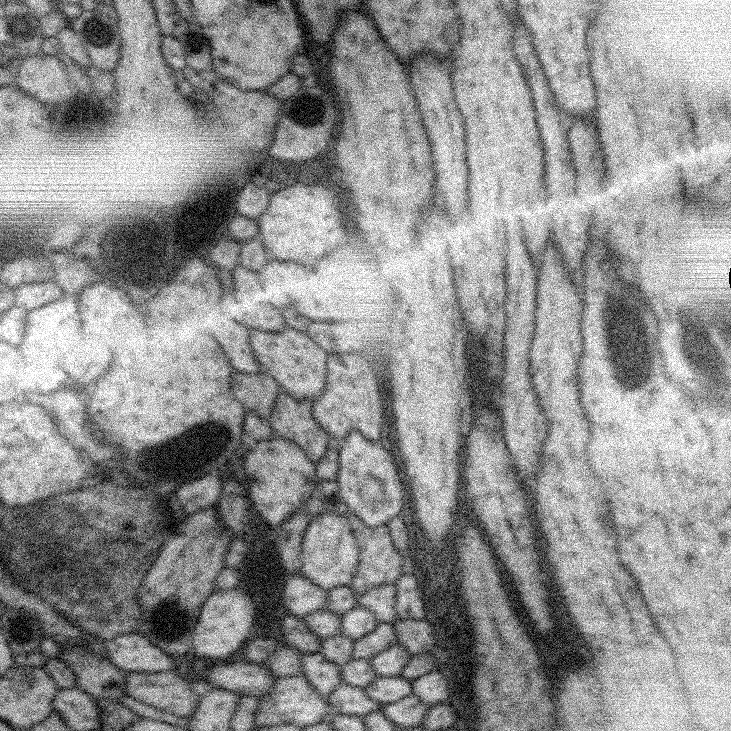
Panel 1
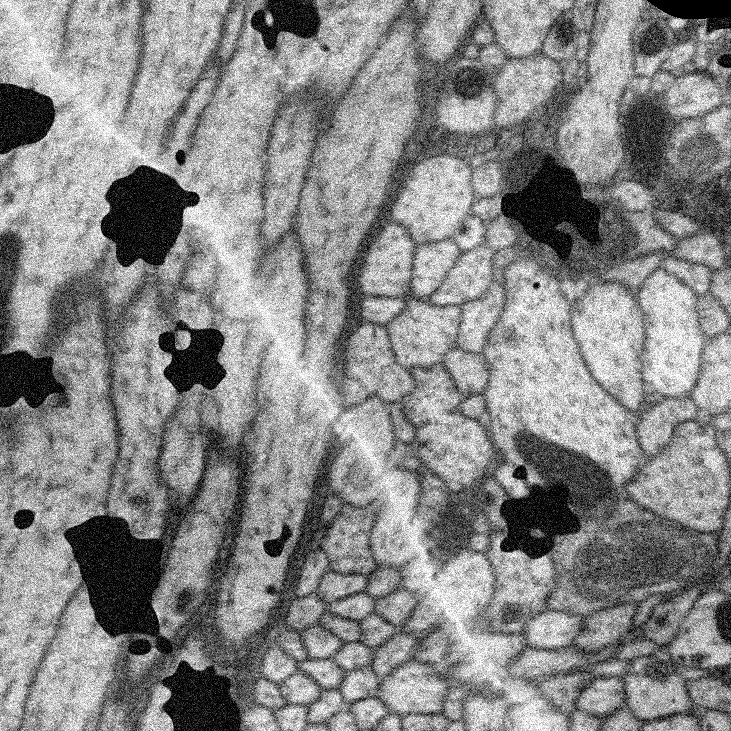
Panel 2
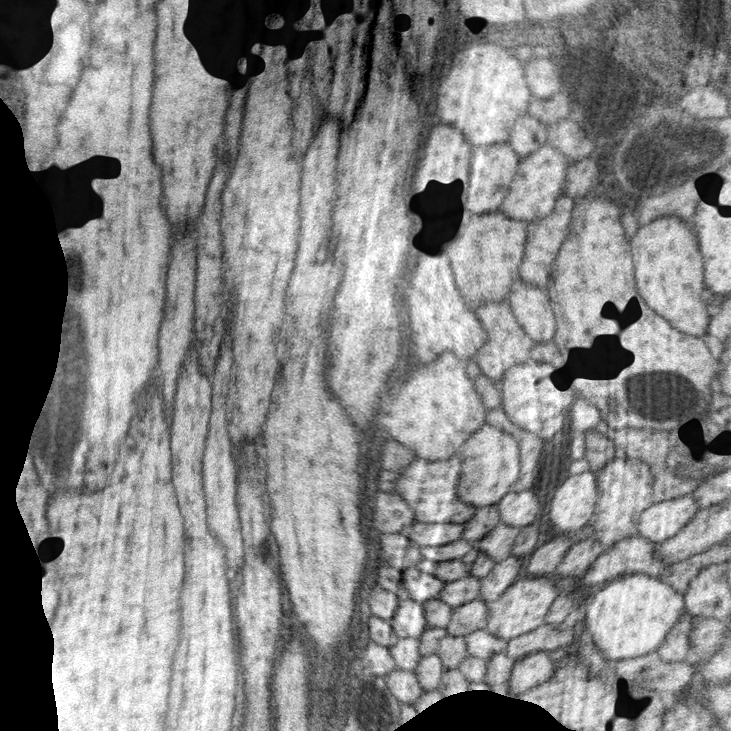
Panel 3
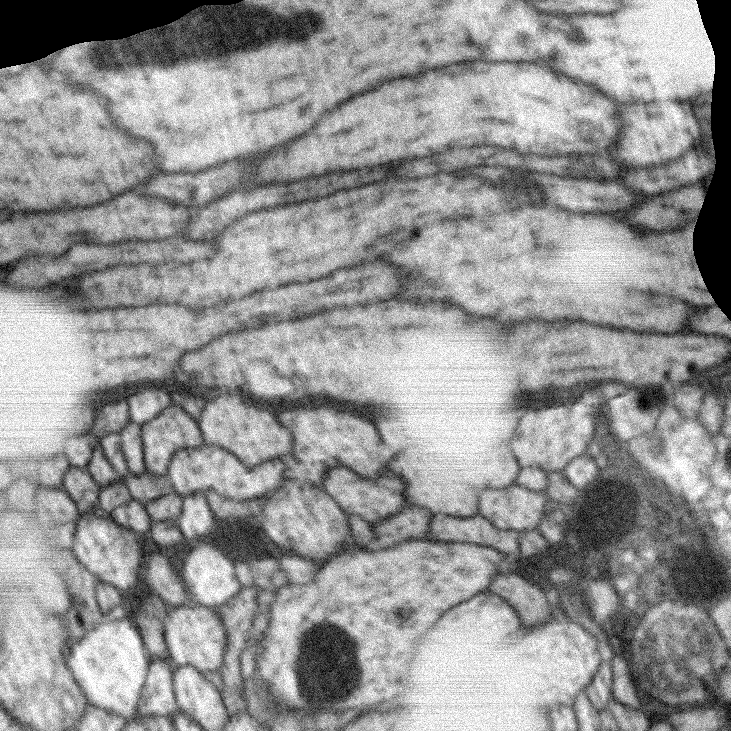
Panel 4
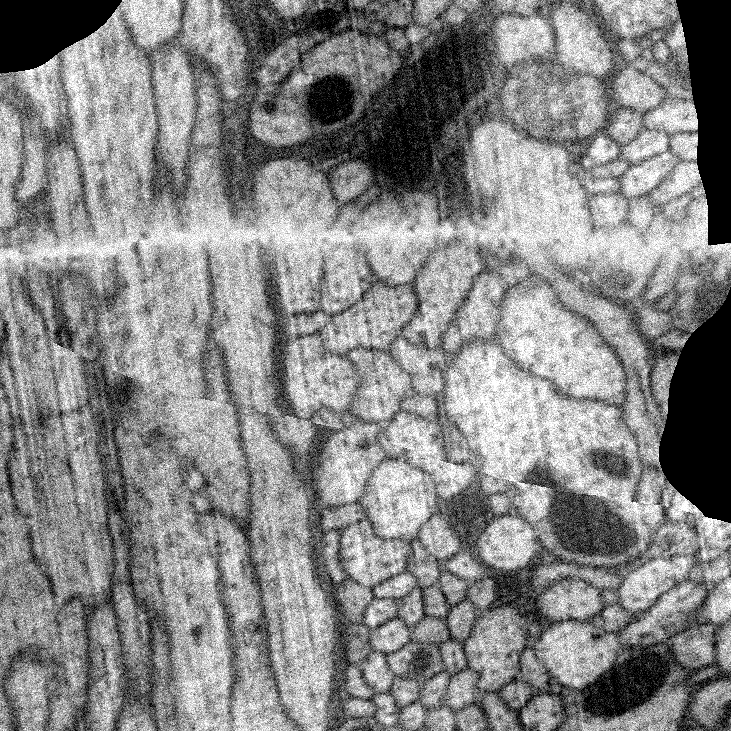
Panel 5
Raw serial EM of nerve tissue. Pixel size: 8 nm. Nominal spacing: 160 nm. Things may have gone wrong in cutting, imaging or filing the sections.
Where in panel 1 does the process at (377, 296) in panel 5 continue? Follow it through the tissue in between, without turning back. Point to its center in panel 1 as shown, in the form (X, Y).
(293, 362)

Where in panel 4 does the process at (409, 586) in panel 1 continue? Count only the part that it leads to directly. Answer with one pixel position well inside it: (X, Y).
(143, 406)

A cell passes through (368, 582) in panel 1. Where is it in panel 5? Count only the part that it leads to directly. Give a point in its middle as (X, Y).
(370, 561)

